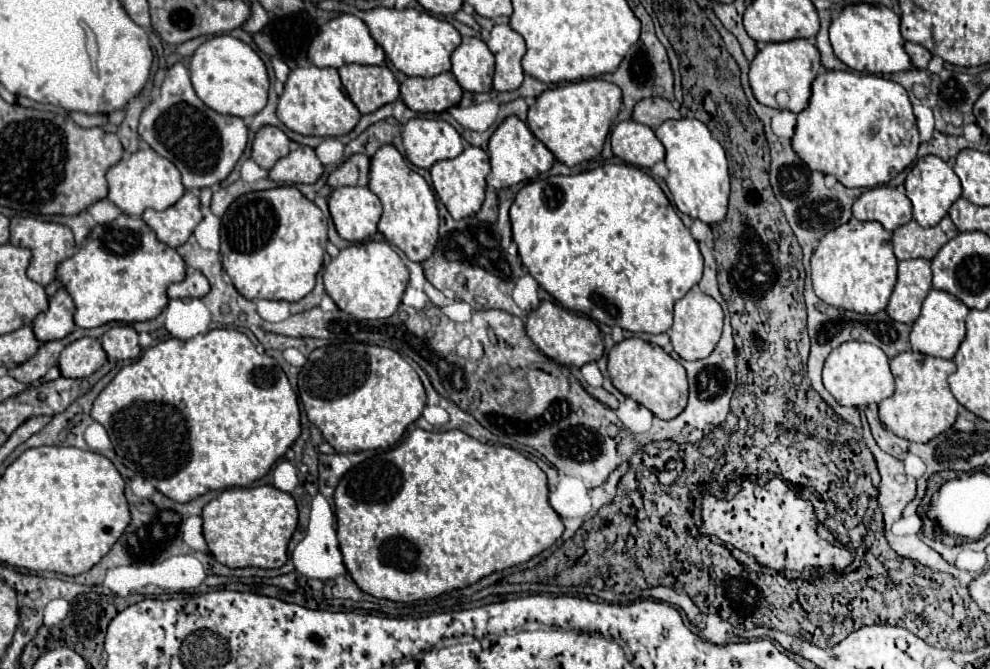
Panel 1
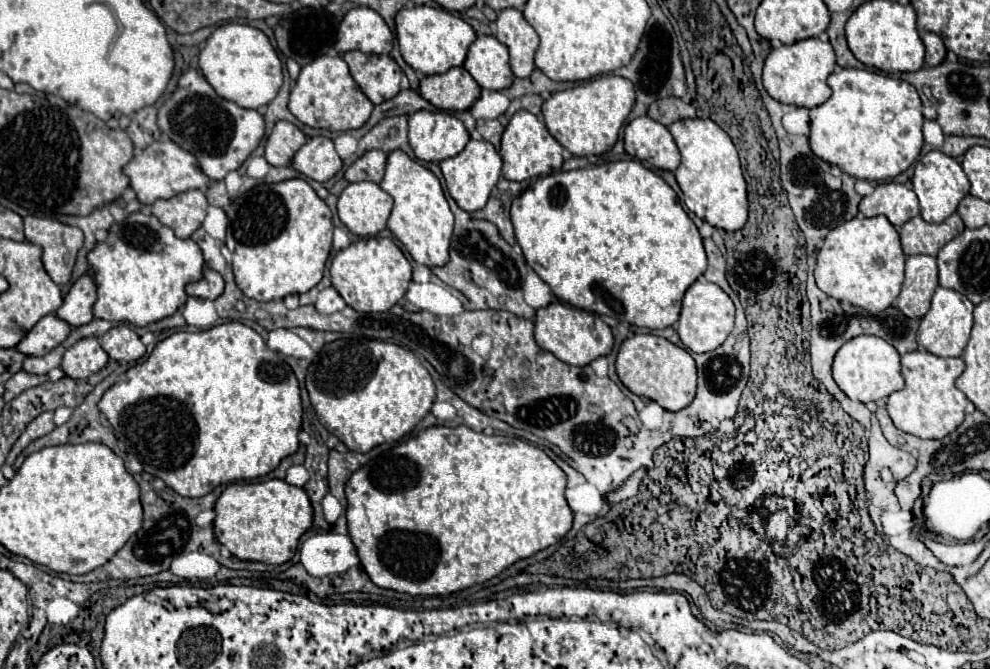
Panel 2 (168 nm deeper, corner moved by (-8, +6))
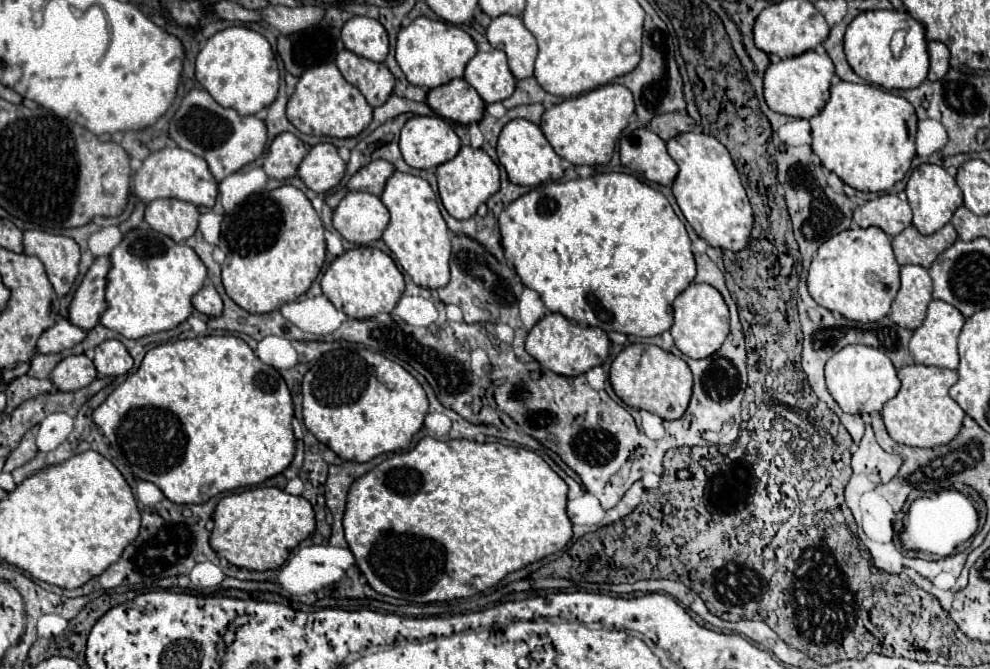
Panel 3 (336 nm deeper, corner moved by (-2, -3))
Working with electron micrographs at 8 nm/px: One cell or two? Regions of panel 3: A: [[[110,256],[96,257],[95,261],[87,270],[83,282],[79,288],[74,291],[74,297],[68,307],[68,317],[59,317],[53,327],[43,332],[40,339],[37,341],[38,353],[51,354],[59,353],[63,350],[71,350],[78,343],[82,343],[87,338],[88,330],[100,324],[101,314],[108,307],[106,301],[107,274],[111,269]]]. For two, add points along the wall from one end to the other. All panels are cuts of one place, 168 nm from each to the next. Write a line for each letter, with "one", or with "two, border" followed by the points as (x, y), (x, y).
A: two, border (68, 317), (73, 323), (87, 330)

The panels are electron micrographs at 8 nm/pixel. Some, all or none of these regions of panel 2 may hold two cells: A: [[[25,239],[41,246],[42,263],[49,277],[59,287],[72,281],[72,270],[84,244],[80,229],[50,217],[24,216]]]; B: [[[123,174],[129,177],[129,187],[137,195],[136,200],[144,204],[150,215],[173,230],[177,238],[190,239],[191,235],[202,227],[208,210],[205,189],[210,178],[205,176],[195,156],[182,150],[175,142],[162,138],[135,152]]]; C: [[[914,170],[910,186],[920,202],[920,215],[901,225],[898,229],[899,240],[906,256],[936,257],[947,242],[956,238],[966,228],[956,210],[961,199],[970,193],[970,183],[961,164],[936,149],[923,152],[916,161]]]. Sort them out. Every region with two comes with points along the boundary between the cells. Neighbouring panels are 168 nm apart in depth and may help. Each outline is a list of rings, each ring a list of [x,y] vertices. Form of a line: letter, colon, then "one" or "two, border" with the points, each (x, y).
A: one
B: two, border (203, 191), (193, 188), (168, 198), (160, 198), (148, 209)
C: two, border (955, 212), (938, 223), (929, 222), (920, 214)

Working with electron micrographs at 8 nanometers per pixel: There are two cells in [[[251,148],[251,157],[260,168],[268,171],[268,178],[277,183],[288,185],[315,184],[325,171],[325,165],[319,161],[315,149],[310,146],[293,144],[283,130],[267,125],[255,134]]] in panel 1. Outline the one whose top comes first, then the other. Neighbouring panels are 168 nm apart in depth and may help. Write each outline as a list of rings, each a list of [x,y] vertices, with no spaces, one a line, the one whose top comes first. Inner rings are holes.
[[[267,125],[255,134],[251,148],[251,157],[260,168],[271,170],[274,164],[289,154],[293,142],[283,130]]]
[[[293,144],[287,156],[280,158],[268,170],[268,178],[288,185],[315,184],[324,173],[325,165],[319,161],[315,149],[310,146]]]

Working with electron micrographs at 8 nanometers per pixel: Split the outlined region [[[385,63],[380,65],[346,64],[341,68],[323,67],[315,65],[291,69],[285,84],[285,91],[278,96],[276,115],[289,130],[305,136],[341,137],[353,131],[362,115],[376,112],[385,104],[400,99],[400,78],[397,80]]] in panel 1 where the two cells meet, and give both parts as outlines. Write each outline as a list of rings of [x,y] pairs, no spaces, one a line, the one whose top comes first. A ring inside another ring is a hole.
[[[385,63],[380,65],[346,64],[338,68],[347,95],[362,115],[376,112],[385,104],[400,99],[400,78],[397,80]]]
[[[312,64],[294,68],[284,83],[285,91],[278,96],[276,115],[292,132],[305,136],[341,137],[352,132],[362,118],[347,95],[336,68],[318,68]]]

